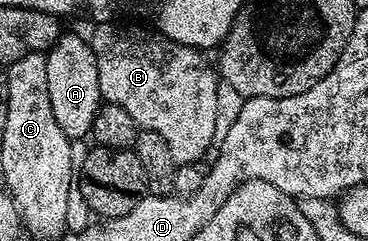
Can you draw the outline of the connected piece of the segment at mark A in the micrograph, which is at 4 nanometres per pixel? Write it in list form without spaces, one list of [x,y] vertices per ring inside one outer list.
[[[65,32],[56,40],[56,44],[46,53],[46,79],[50,91],[50,107],[54,111],[54,119],[58,119],[58,127],[69,139],[84,139],[92,132],[94,115],[100,109],[102,98],[98,83],[98,59],[94,59],[94,51],[87,40],[84,41],[76,33]]]

